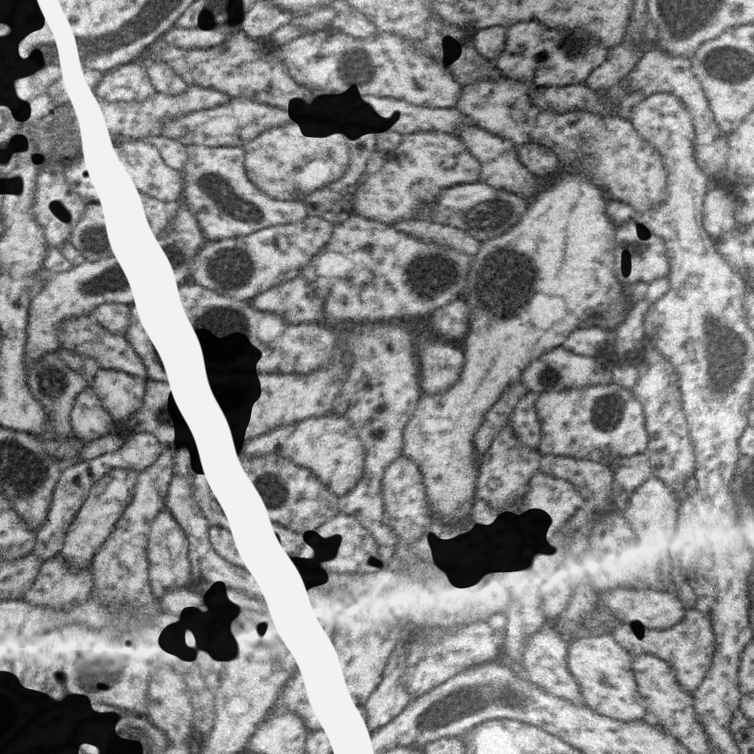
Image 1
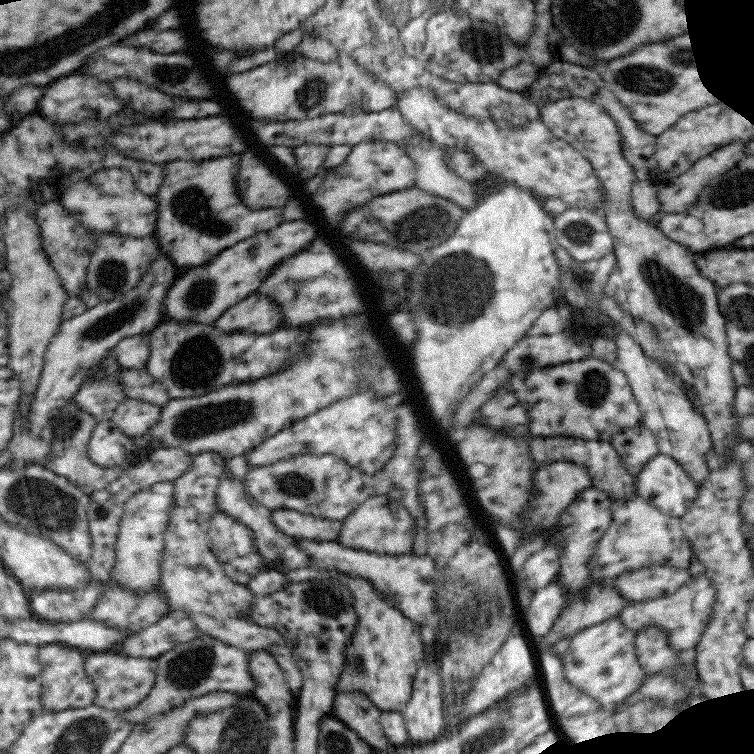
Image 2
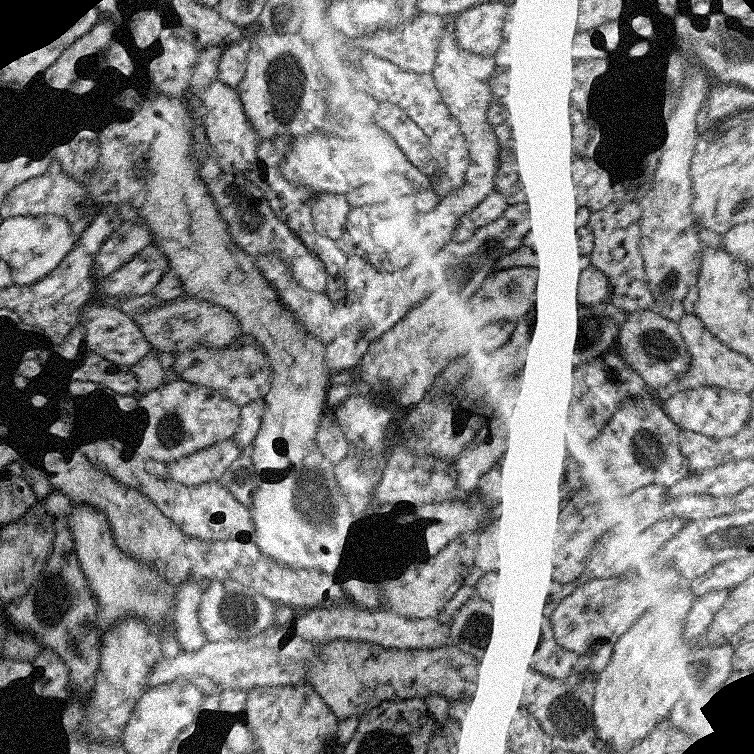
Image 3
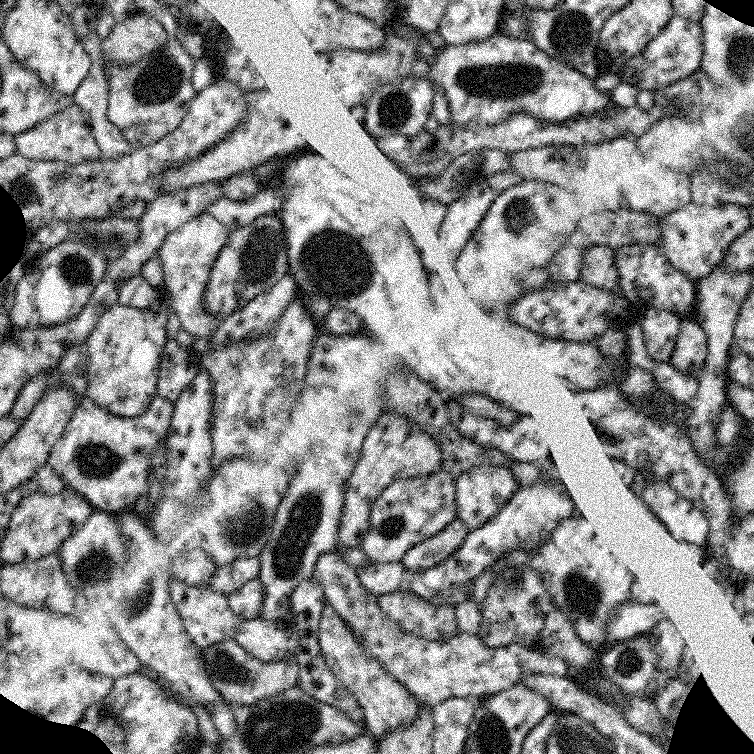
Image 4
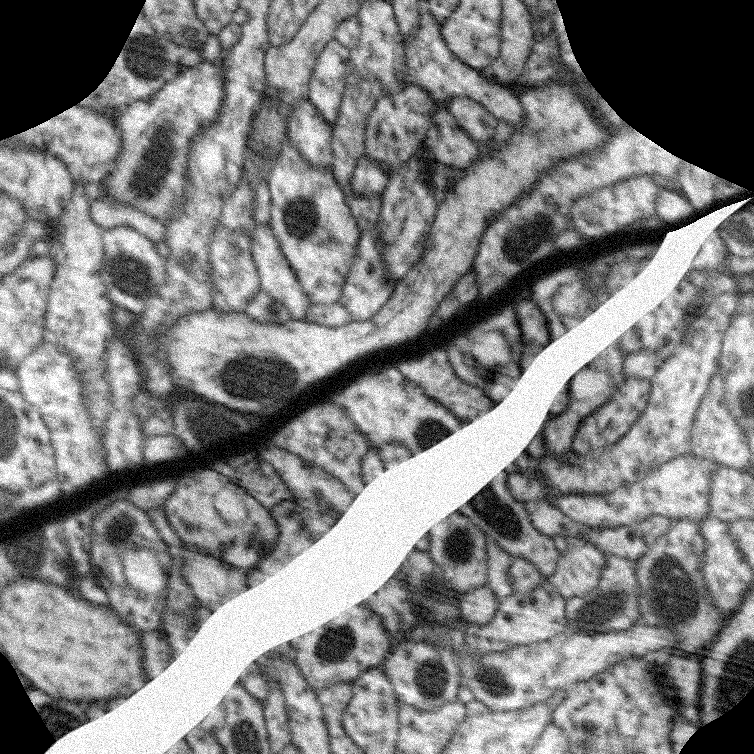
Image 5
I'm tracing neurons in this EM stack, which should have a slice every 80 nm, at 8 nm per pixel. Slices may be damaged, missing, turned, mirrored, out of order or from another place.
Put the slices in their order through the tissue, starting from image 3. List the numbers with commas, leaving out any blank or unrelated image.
3, 5, 4, 2, 1

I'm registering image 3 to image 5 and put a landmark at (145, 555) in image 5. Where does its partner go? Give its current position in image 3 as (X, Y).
(591, 603)

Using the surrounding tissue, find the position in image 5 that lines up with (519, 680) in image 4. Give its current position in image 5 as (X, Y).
(720, 344)

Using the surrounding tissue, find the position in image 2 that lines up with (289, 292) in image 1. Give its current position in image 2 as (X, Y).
(254, 304)

